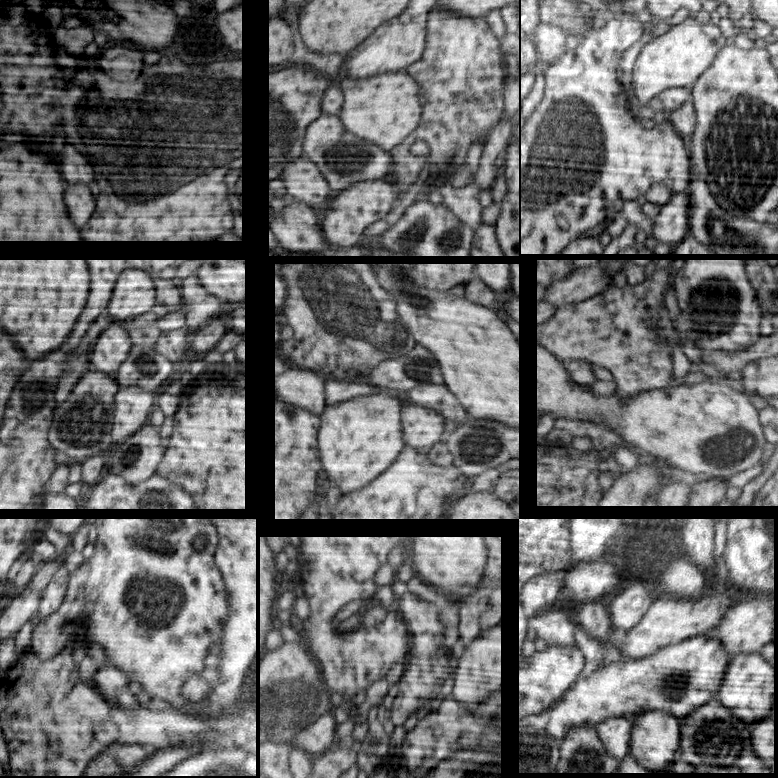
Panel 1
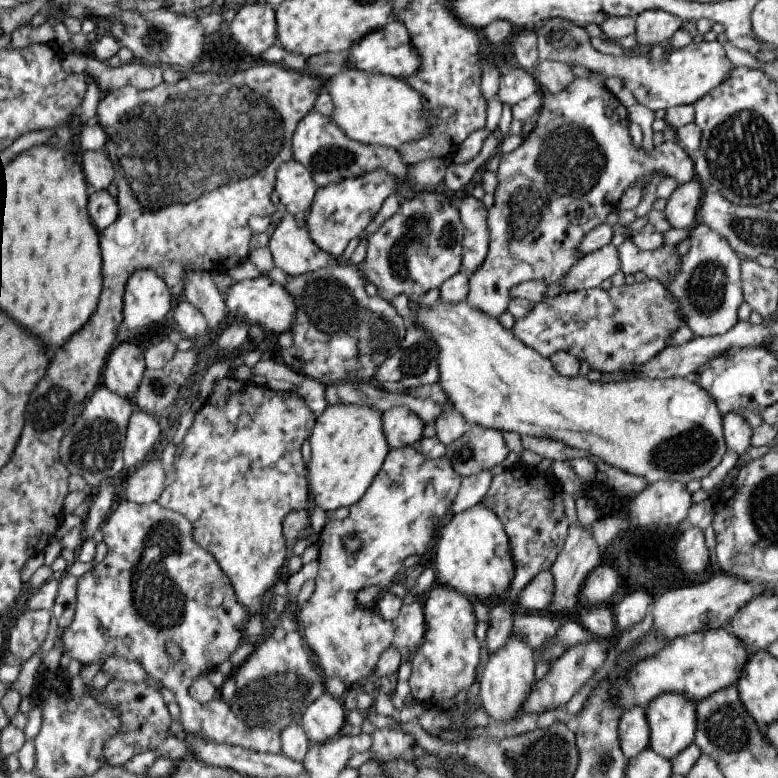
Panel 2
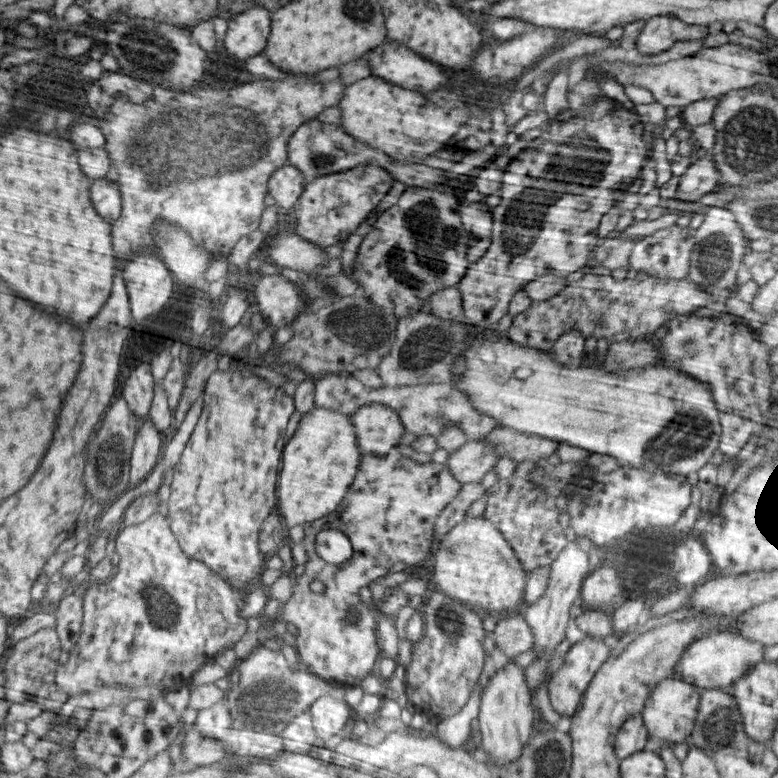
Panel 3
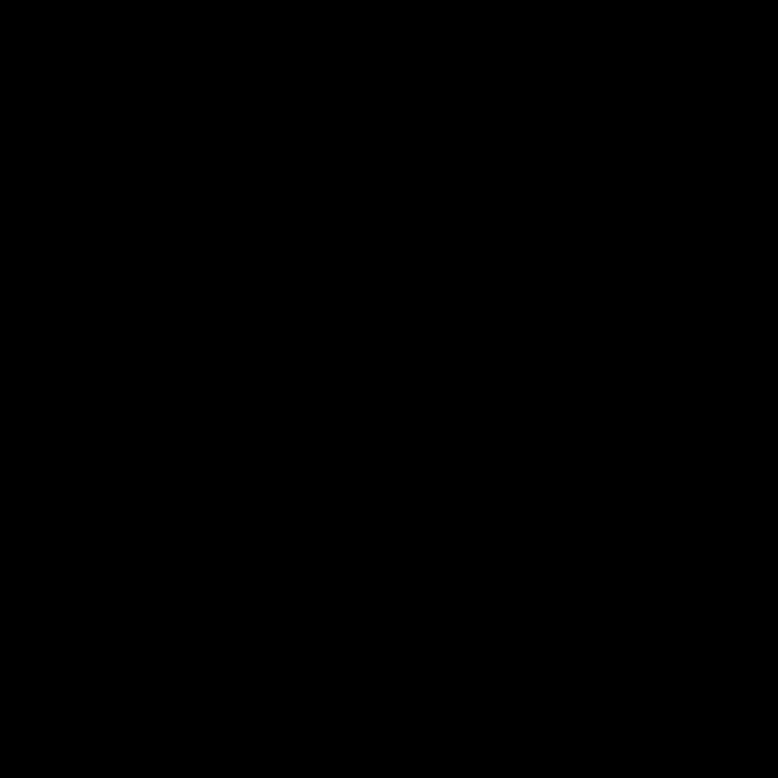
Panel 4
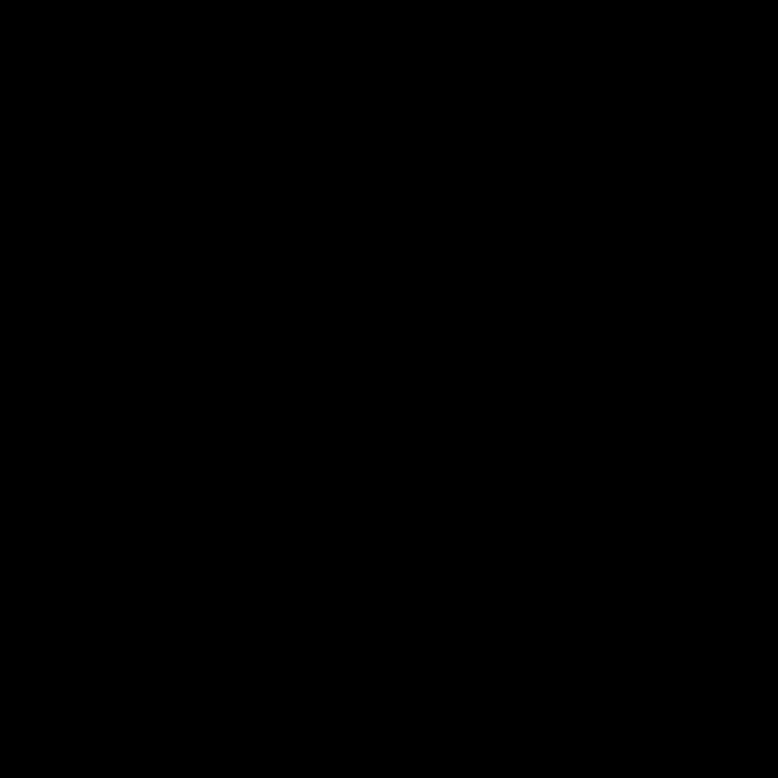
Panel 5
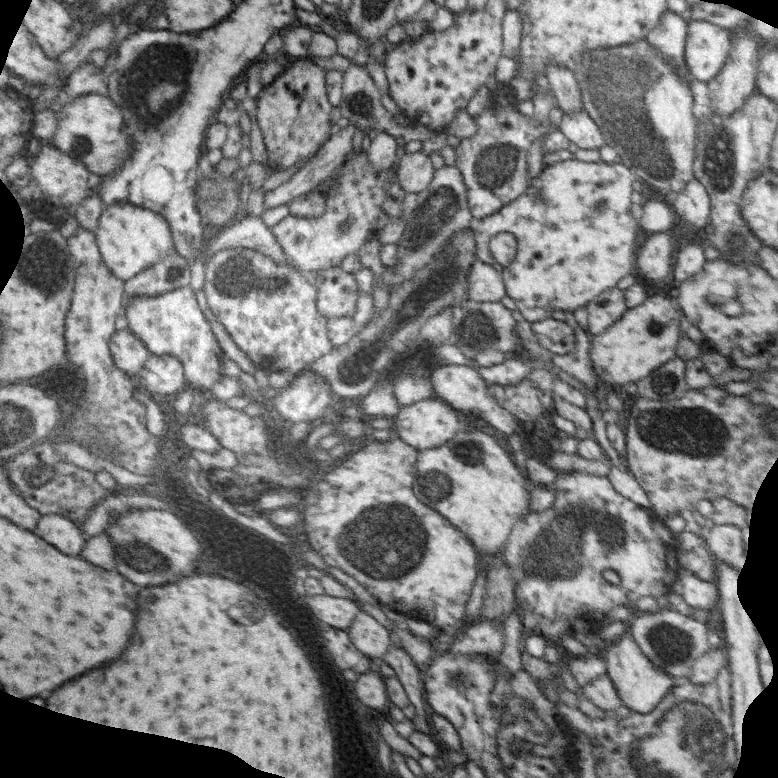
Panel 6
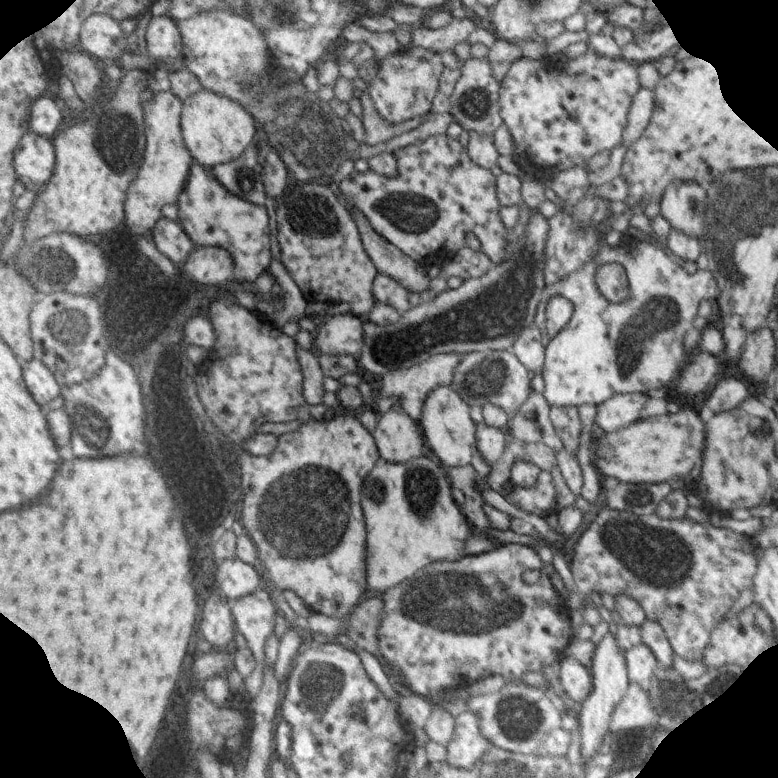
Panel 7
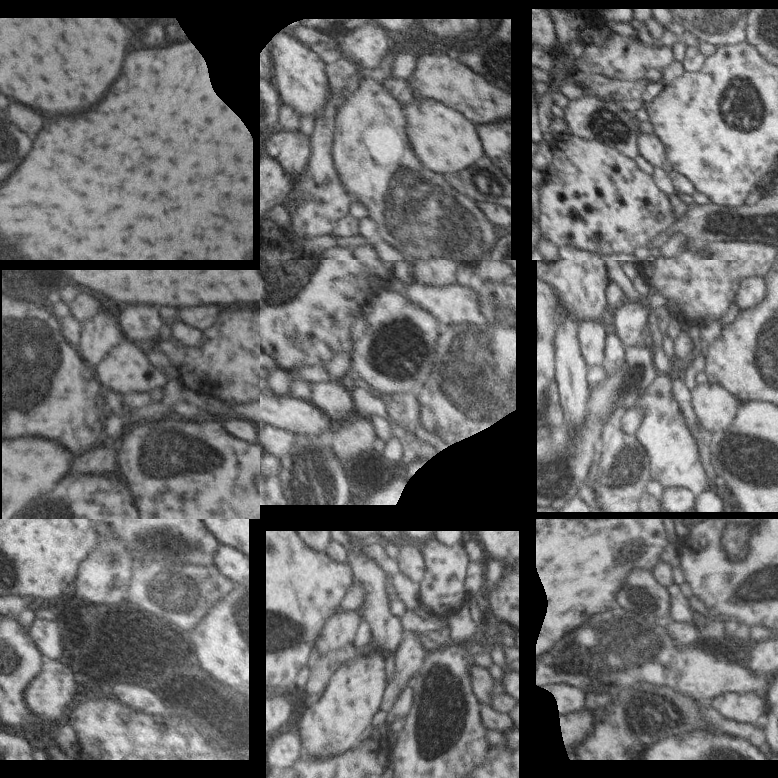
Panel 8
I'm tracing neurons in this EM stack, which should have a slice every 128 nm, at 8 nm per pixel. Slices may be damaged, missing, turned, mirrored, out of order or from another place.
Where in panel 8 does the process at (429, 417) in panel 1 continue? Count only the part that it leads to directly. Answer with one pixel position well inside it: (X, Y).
(714, 409)

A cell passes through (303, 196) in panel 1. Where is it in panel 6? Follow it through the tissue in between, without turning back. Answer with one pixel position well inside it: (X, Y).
(158, 376)

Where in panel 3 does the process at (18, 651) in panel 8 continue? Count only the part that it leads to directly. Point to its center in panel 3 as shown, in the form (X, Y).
(335, 203)

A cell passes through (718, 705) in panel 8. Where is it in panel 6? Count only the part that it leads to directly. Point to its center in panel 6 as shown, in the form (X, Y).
(692, 203)

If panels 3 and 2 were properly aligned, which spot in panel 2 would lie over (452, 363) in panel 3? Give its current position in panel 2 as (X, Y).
(454, 362)

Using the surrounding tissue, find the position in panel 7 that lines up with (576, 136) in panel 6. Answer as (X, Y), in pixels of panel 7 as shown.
(670, 232)

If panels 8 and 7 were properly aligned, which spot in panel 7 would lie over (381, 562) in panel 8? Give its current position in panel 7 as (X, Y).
(538, 427)

